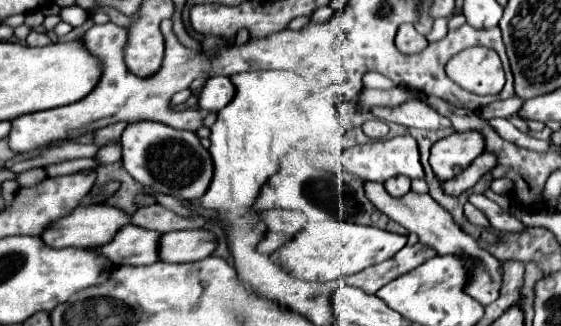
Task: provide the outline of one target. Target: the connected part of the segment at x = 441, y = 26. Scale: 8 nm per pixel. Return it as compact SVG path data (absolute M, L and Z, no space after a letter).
M446 17L436 19L431 32L426 36L426 40L436 42L436 40L444 38L448 33L448 21L449 19Z

